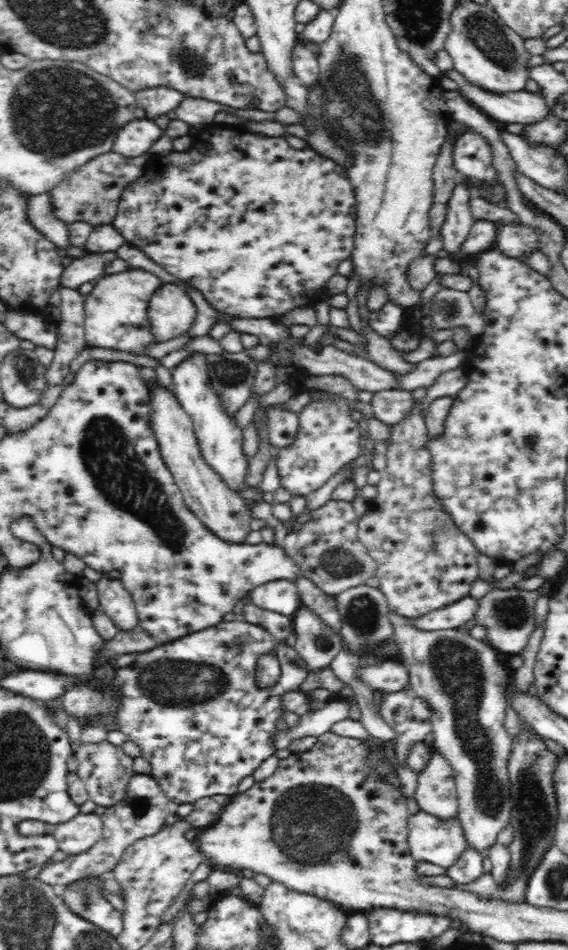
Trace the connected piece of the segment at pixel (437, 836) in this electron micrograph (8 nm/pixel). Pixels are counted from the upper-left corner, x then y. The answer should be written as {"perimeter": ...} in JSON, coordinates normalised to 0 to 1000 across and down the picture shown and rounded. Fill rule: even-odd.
{"perimeter":[[[743,853],[718,861],[718,892],[734,907],[754,907],[789,915],[826,891],[806,857],[778,863]]]}

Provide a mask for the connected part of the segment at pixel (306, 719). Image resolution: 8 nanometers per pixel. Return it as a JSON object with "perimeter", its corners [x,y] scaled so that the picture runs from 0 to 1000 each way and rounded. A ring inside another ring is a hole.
{"perimeter":[[[590,732],[574,738],[563,747],[548,748],[542,753],[528,754],[525,763],[505,769],[488,769],[477,778],[488,789],[509,788],[514,780],[540,775],[563,776],[583,769],[585,764],[614,756],[616,740],[613,735]]]}

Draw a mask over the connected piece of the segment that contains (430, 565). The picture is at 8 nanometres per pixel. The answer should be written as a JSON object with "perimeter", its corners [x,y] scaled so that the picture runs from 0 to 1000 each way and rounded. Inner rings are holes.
{"perimeter":[[[729,422],[720,437],[687,451],[680,493],[667,497],[671,502],[660,525],[644,527],[648,537],[632,547],[632,567],[660,589],[665,619],[676,624],[685,641],[704,648],[729,652],[780,641],[827,625],[831,613],[843,608],[840,579],[822,563],[801,553],[792,541],[782,538],[773,524],[766,523],[759,482],[752,474],[757,460],[739,424]]]}

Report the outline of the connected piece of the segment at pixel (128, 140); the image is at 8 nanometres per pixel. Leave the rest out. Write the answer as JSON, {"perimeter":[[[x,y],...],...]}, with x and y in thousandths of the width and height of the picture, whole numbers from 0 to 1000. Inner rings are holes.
{"perimeter":[[[236,125],[211,135],[195,159],[222,166],[236,166],[259,160],[285,142],[285,136],[269,125]]]}

